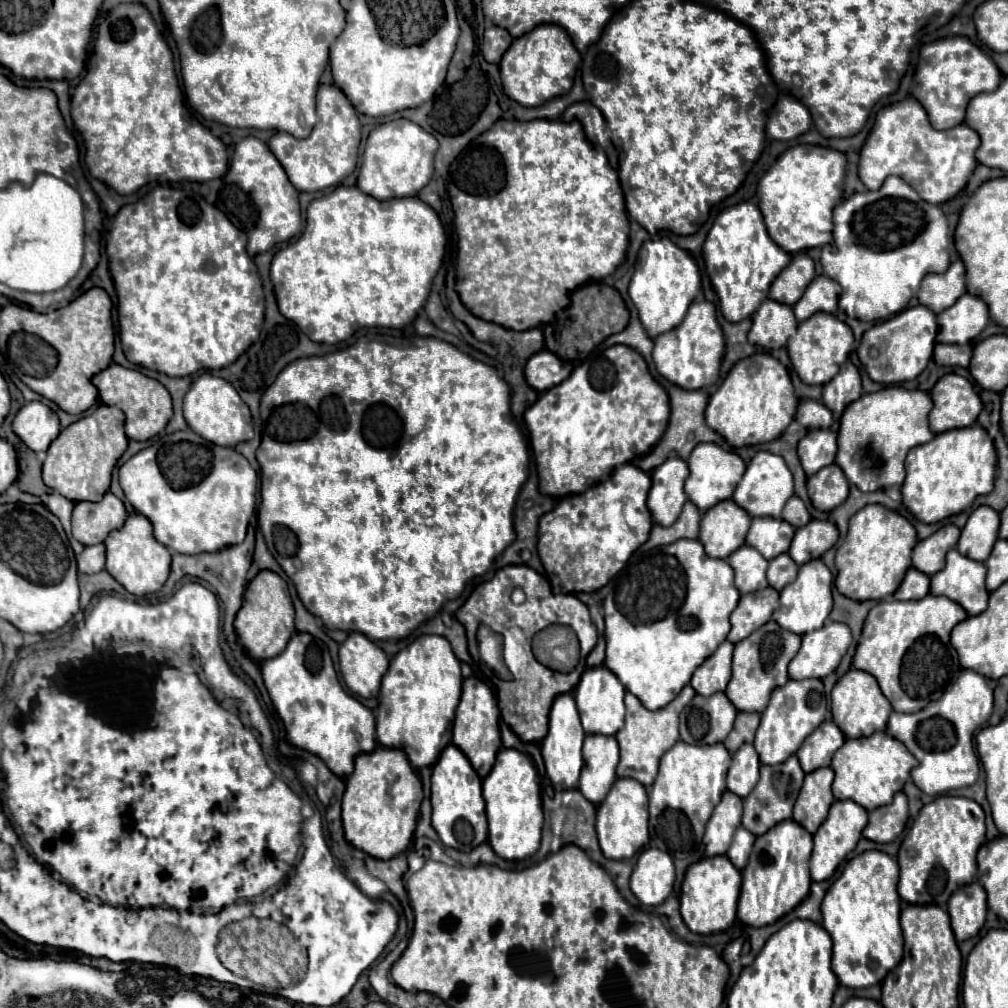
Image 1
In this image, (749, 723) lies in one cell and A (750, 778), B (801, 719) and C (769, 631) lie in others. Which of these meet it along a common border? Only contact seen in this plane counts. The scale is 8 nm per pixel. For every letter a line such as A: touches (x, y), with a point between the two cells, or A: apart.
A: touches (741, 744)
B: touches (757, 727)
C: touches (749, 711)

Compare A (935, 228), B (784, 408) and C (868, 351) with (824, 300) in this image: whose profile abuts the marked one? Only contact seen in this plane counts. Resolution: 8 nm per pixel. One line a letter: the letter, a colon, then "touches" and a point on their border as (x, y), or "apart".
A: touches (839, 285)
B: apart
C: apart

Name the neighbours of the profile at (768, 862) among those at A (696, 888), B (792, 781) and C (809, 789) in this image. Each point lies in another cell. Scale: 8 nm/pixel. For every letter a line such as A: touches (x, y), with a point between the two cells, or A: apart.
A: touches (738, 895)
B: touches (772, 826)
C: touches (802, 826)

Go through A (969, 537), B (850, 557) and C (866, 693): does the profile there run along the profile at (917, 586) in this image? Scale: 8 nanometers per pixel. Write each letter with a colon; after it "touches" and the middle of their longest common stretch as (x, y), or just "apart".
A: apart
B: touches (901, 581)
C: apart

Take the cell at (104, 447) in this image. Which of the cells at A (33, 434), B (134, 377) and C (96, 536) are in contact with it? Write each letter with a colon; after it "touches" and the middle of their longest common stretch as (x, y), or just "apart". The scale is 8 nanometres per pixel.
A: touches (53, 440)
B: touches (123, 413)
C: touches (92, 501)

